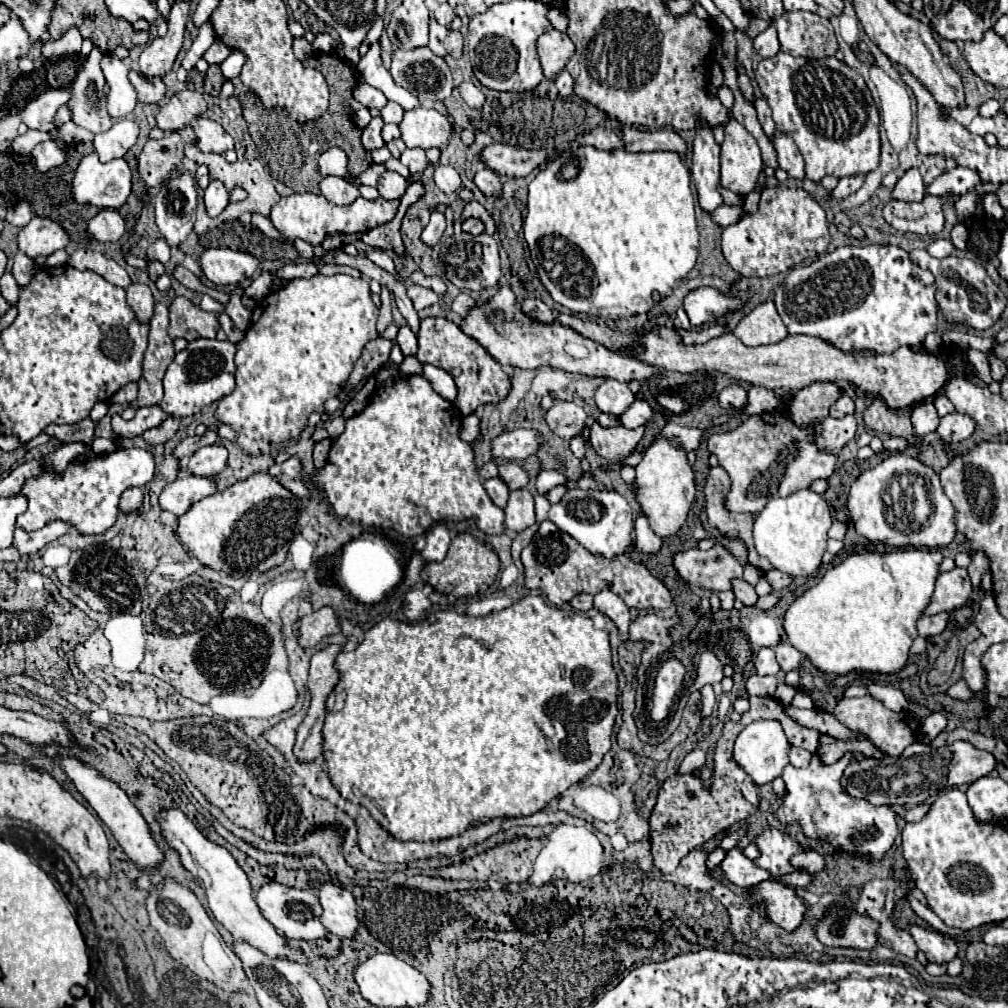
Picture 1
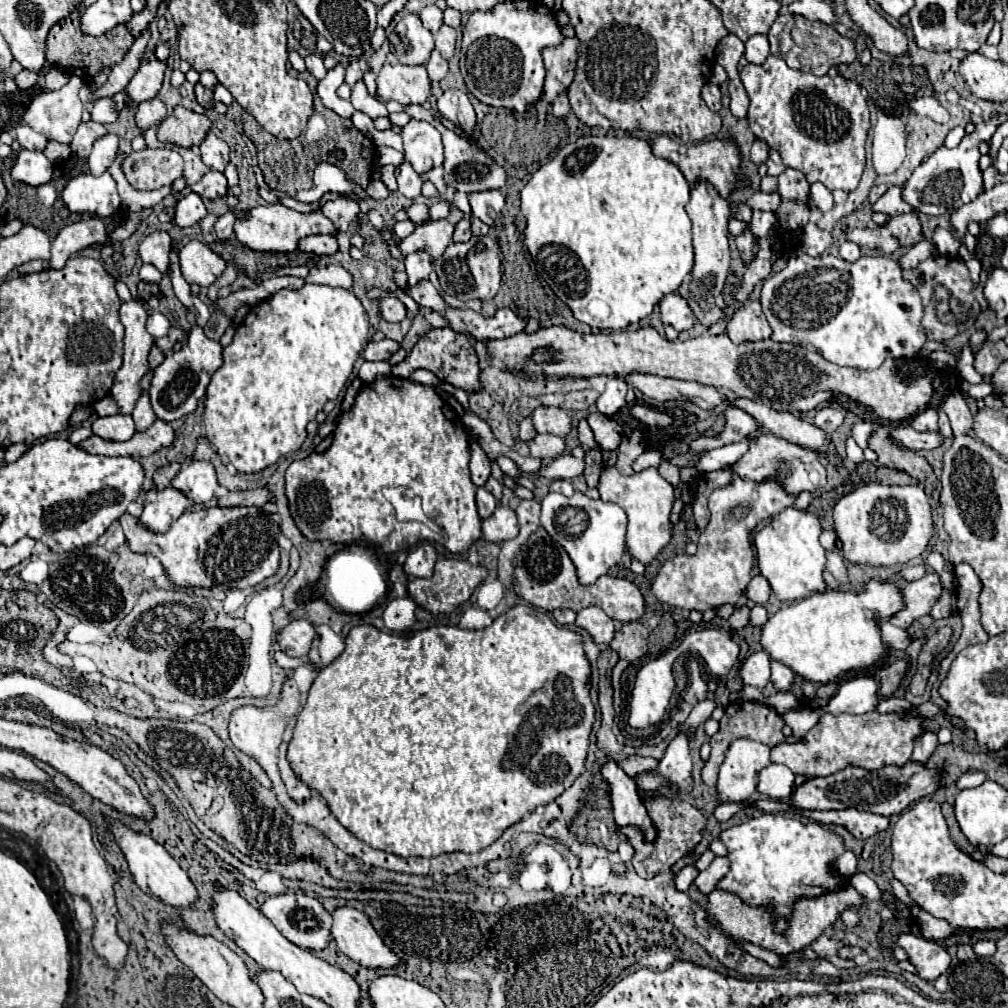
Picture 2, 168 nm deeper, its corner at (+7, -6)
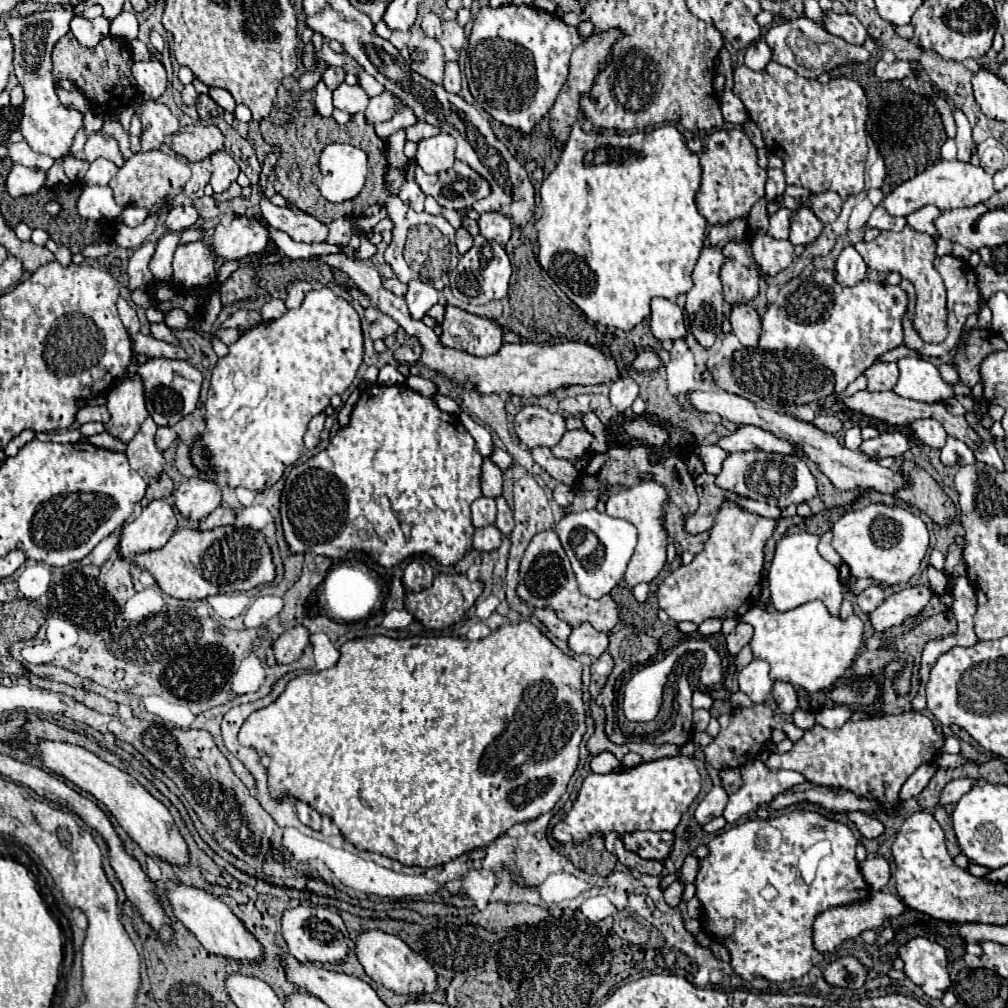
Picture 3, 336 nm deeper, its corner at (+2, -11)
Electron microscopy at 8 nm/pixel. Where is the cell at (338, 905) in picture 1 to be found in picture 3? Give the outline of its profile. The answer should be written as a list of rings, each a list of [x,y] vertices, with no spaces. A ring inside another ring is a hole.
[[[365,931],[357,937],[355,945],[357,945],[355,947],[357,957],[359,957],[361,965],[365,967],[365,973],[375,983],[379,983],[399,995],[409,995],[409,997],[417,997],[423,993],[431,995],[437,989],[437,973],[433,971],[433,967],[425,961],[423,955],[413,951],[399,937],[383,933],[383,931]]]

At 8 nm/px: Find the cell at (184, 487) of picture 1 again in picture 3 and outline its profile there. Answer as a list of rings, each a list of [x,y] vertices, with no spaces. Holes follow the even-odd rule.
[[[165,499],[151,501],[147,507],[143,507],[139,517],[123,525],[117,549],[119,557],[131,559],[133,555],[161,549],[175,529],[177,519],[173,507]]]

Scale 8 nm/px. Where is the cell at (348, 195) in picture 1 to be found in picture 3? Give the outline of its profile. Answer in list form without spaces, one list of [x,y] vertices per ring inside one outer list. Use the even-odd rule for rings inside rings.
[[[343,217],[343,219],[335,219],[331,225],[329,225],[329,235],[327,235],[327,243],[331,245],[347,245],[349,239],[351,239],[351,221],[349,217]]]

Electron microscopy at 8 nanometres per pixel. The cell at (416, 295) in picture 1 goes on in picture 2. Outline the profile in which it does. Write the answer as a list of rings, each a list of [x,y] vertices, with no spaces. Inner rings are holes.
[[[396,296],[382,298],[380,300],[380,312],[382,312],[382,318],[386,318],[388,322],[402,322],[408,316],[404,302],[398,300]]]

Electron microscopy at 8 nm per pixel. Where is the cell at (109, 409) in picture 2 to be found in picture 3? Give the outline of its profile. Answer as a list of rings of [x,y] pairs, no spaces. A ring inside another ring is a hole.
[[[85,405],[81,409],[77,409],[75,419],[79,423],[89,423],[89,421],[99,421],[105,423],[109,419],[109,411],[105,405]]]

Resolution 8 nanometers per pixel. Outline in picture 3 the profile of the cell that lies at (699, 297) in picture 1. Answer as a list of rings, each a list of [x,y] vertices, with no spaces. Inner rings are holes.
[[[661,297],[651,299],[651,315],[649,315],[649,329],[651,335],[659,341],[665,339],[679,339],[685,337],[685,317],[683,311],[677,307],[677,303]]]

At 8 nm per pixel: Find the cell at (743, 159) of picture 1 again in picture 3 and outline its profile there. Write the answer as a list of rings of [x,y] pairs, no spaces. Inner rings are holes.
[[[781,207],[775,215],[771,215],[771,227],[769,235],[775,239],[787,239],[789,237],[789,223],[791,223],[793,211],[787,207]]]

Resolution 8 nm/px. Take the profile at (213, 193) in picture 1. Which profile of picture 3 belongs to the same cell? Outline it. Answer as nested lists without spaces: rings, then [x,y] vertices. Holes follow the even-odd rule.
[[[185,203],[185,205],[177,205],[177,207],[169,209],[165,225],[167,225],[171,231],[185,231],[185,229],[189,229],[189,227],[195,225],[197,217],[199,217],[199,215],[197,215],[195,207],[189,205],[189,203]]]

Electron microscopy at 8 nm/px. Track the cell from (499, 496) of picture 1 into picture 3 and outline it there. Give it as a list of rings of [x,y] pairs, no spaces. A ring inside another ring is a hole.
[[[479,497],[477,501],[473,501],[471,505],[471,521],[473,521],[473,527],[487,527],[487,525],[493,525],[495,523],[495,499],[489,499],[489,497]]]

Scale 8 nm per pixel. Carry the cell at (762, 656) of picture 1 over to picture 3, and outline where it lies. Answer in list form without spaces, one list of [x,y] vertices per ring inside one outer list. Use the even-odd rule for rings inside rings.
[[[753,659],[739,675],[737,675],[739,691],[745,693],[753,703],[763,703],[767,693],[773,689],[773,681],[769,677],[767,663]]]

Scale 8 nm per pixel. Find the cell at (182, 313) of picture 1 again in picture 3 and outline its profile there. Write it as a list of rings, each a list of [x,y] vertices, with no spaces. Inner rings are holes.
[[[141,333],[131,337],[133,351],[149,357],[167,357],[167,359],[187,359],[187,353],[179,345],[169,345],[165,341],[157,341],[153,337],[145,337]]]

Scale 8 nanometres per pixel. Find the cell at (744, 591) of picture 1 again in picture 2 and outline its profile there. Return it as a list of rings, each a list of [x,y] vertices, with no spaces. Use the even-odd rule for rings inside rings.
[[[740,606],[740,608],[734,608],[734,614],[728,618],[730,626],[734,630],[740,630],[748,624],[748,618],[750,618],[750,608],[748,606]]]

